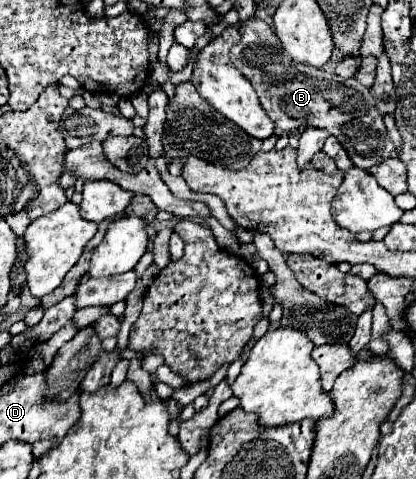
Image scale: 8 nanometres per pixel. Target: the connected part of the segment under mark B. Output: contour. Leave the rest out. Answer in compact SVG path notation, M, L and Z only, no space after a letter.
M251 18L251 22L239 20L237 26L241 40L229 50L231 62L253 84L263 110L281 132L319 126L333 134L347 150L351 162L363 170L397 156L369 88L355 78L339 78L337 74L293 62L283 52L273 28L259 18Z

